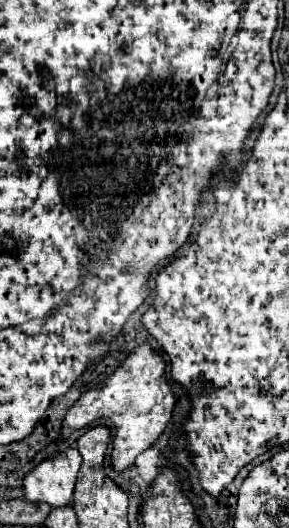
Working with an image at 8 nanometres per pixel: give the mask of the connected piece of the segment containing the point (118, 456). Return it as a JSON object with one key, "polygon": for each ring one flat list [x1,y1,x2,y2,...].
{"polygon":[[148,345,136,347,116,371,102,381,100,387,86,391,66,413,60,439,98,419,108,419,114,427,114,445,110,465,114,471,128,469,136,457,146,451,164,431,172,417,176,397,164,377,164,359]]}

